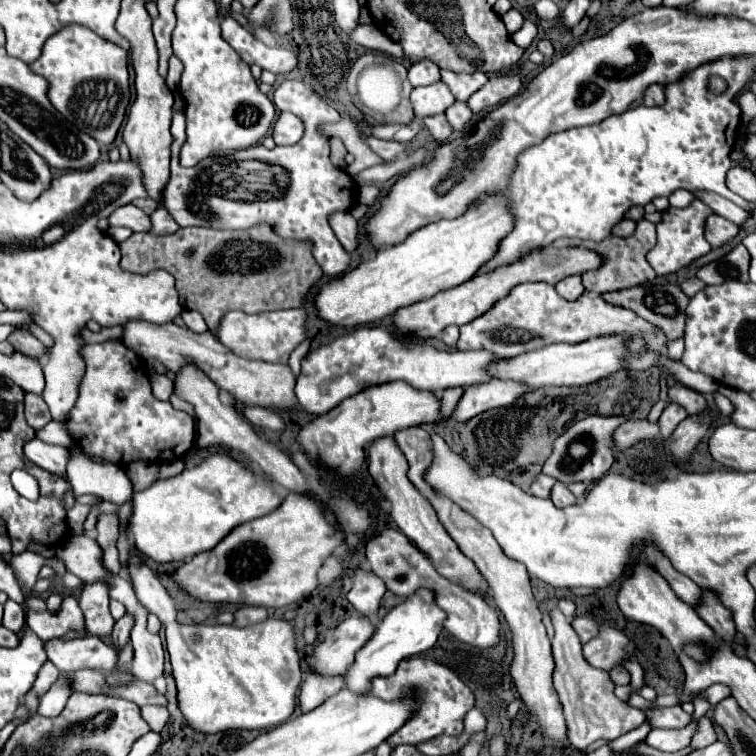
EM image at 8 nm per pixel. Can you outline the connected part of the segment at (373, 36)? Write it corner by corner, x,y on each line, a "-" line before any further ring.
371,24
359,25
349,34
354,42
372,50
379,50
391,57
408,62
401,46
393,42
384,33

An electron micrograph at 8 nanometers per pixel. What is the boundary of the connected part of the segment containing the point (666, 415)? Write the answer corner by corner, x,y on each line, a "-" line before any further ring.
669,403
667,409
663,411
661,419
659,419
659,429
661,429
661,437
663,439
669,439
671,433
675,431
675,427
685,419
687,411
681,407
681,405
675,405
675,403

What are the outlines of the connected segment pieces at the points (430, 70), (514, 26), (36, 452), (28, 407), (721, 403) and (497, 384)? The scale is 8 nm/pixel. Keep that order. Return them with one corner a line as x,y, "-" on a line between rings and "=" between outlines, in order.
419,61
419,63
413,63
409,67
409,83
413,87
421,87
421,85
431,85
431,83
437,83
441,79
439,75
439,67
433,63
433,61
=
515,8
509,9
501,19
504,22
505,27
507,27
507,33
509,33
509,35
517,33
517,31
523,27
523,15
=
33,439
25,445
25,455
41,469
49,471
51,475
57,477
65,477
65,467
67,461
71,457
71,451
67,447
59,447
59,445
49,445
43,443
41,439
=
25,393
25,419
27,423
39,431
51,421
51,413
47,409
47,403
43,401
41,395
35,393
=
715,393
713,395
713,401
715,401
715,405
717,405
717,409
719,409
719,413
723,413
723,415
727,415
727,417
731,417
731,413
733,413
733,405
731,405
731,401
725,397
725,395
721,395
721,393
=
503,379
471,385
465,389
465,395
457,403
453,417
457,421
467,421
475,417
477,413
497,409
497,407
507,407
531,391
535,391
535,387
519,385
517,381
503,381

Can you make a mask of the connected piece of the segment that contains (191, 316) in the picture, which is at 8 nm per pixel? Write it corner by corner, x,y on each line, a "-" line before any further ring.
185,309
185,311
181,313
181,319
183,319
185,327
191,329
191,331
195,331
195,333
203,333
203,331
207,331
207,325
205,325
203,315
201,315
199,311
189,311
189,309

